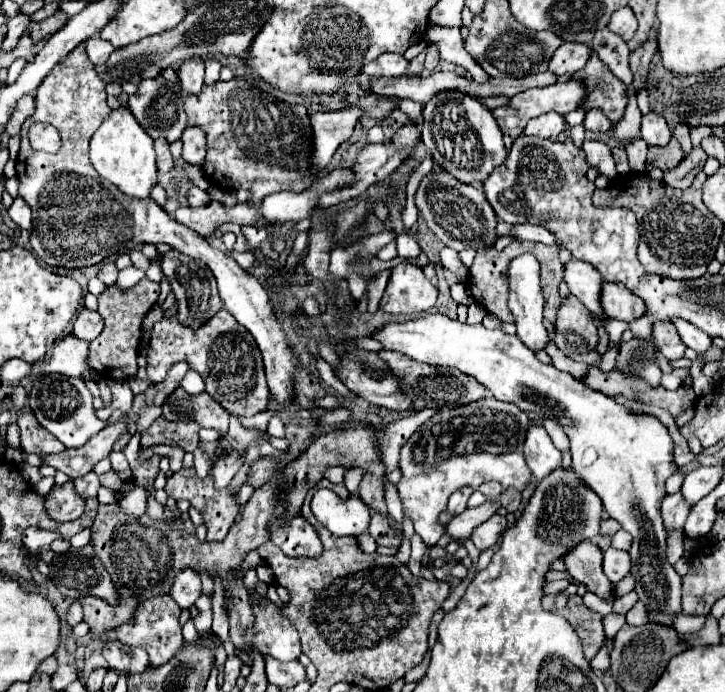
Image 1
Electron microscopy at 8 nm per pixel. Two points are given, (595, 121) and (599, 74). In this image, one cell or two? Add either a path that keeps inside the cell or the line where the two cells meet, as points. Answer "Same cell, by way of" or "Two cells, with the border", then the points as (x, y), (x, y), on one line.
Two cells, with the border (586, 111), (592, 109), (601, 109), (602, 113), (605, 113), (605, 116), (609, 118), (609, 120), (612, 123)

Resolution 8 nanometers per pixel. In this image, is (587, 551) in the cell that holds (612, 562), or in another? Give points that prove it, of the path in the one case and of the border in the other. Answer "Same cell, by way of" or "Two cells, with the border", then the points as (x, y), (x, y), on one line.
Two cells, with the border (604, 552), (602, 563), (603, 572), (605, 573), (605, 576), (611, 581), (611, 584), (614, 585)

